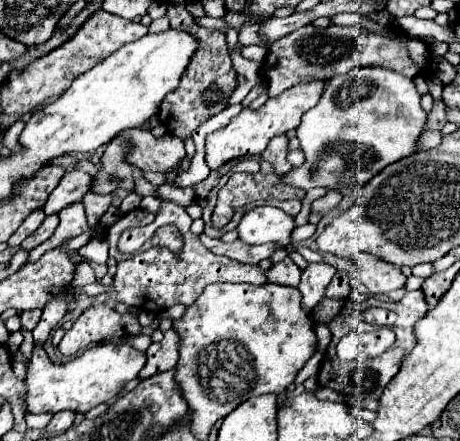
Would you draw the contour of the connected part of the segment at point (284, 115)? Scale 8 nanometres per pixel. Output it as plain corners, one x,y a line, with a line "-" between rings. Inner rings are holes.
313,80
313,82
303,82
303,84
297,84
297,86
291,86
281,96
269,98
265,102
265,106
259,108
259,110
243,108
243,112
237,114
225,128
207,136
205,160
207,160
209,168
215,170
215,168
219,168
221,164
225,164
233,158
241,158
241,156
249,156
249,154
261,154
267,148
271,138
281,136
289,130
295,130
301,122
301,116
309,108
317,106
317,102
321,100
321,94
325,92
325,82
327,80

